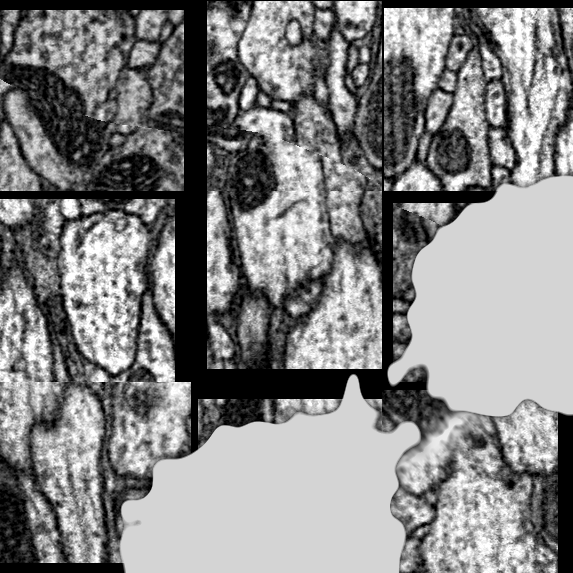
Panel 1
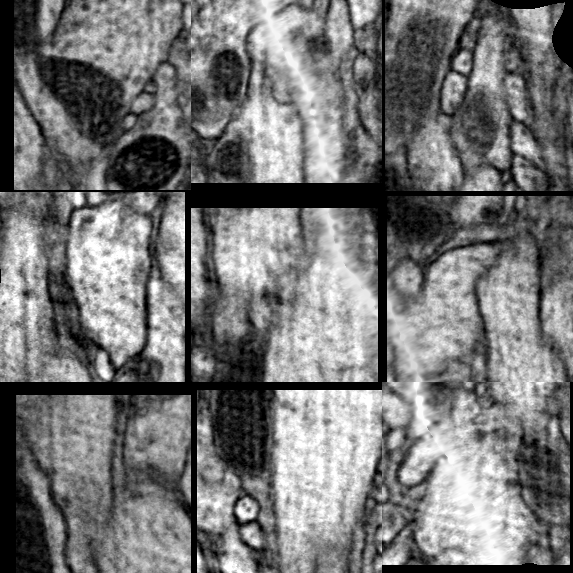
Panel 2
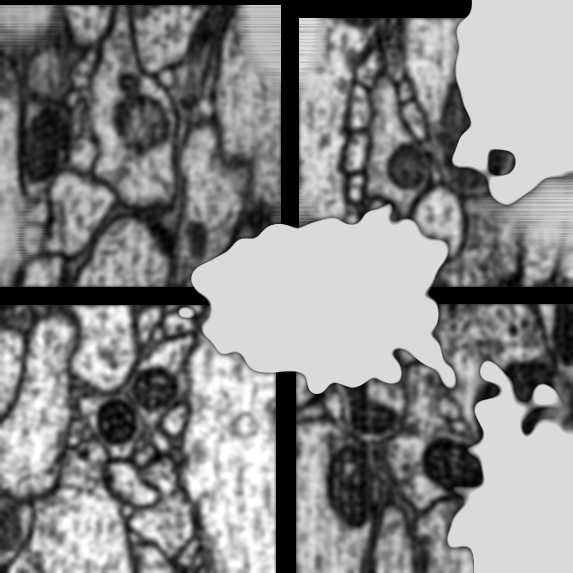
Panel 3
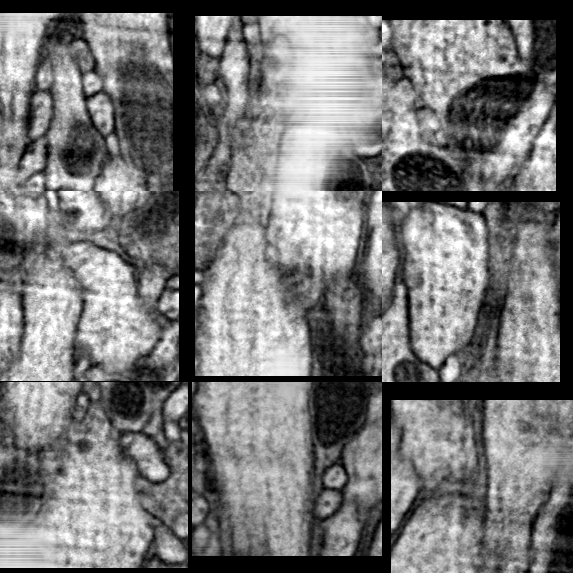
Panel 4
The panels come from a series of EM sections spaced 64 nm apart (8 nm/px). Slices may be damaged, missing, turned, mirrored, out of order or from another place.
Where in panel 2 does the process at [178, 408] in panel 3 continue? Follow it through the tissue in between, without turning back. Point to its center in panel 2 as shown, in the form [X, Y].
[393, 409]

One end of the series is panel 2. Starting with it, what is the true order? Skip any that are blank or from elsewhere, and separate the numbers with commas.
2, 4, 1, 3

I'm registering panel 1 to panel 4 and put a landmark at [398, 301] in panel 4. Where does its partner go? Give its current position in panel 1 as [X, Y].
[150, 308]

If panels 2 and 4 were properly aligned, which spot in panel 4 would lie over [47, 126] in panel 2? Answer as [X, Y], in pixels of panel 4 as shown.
[525, 141]

